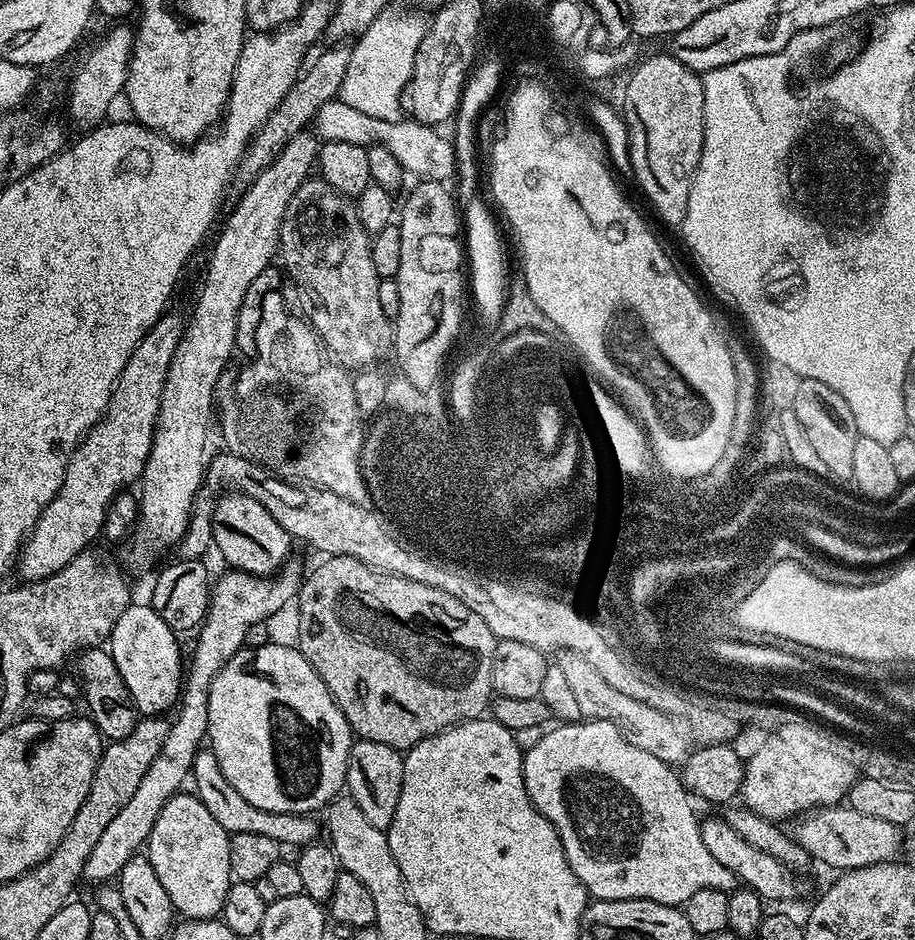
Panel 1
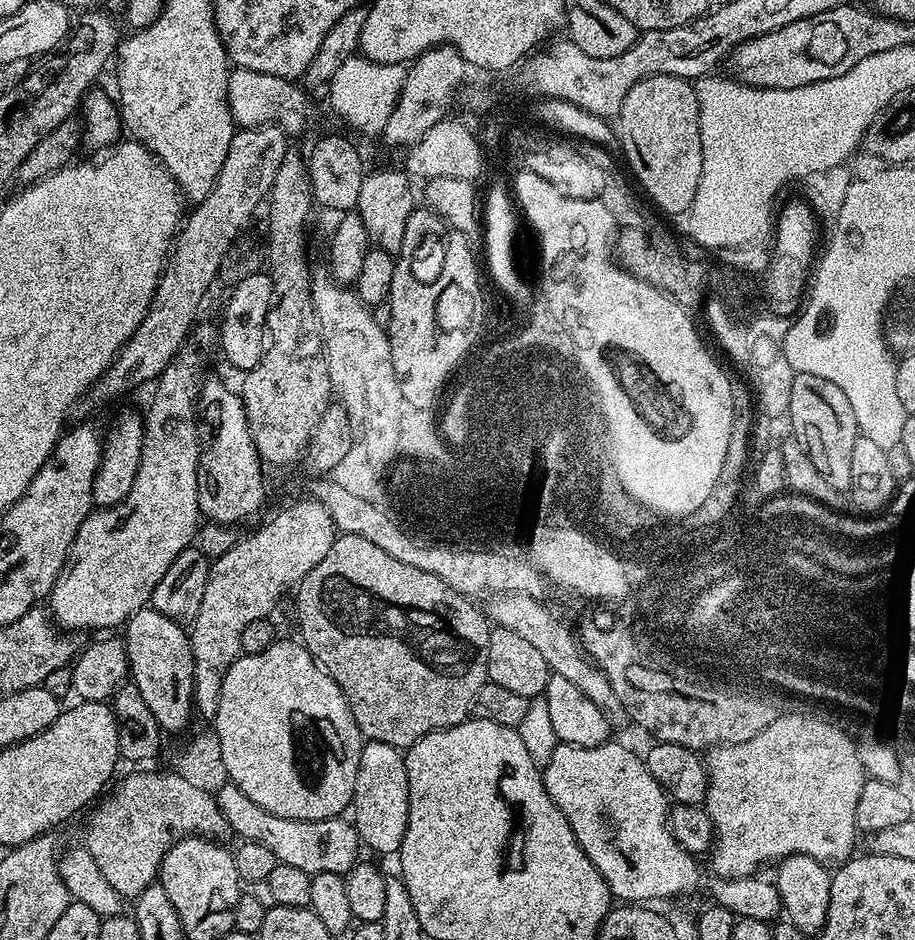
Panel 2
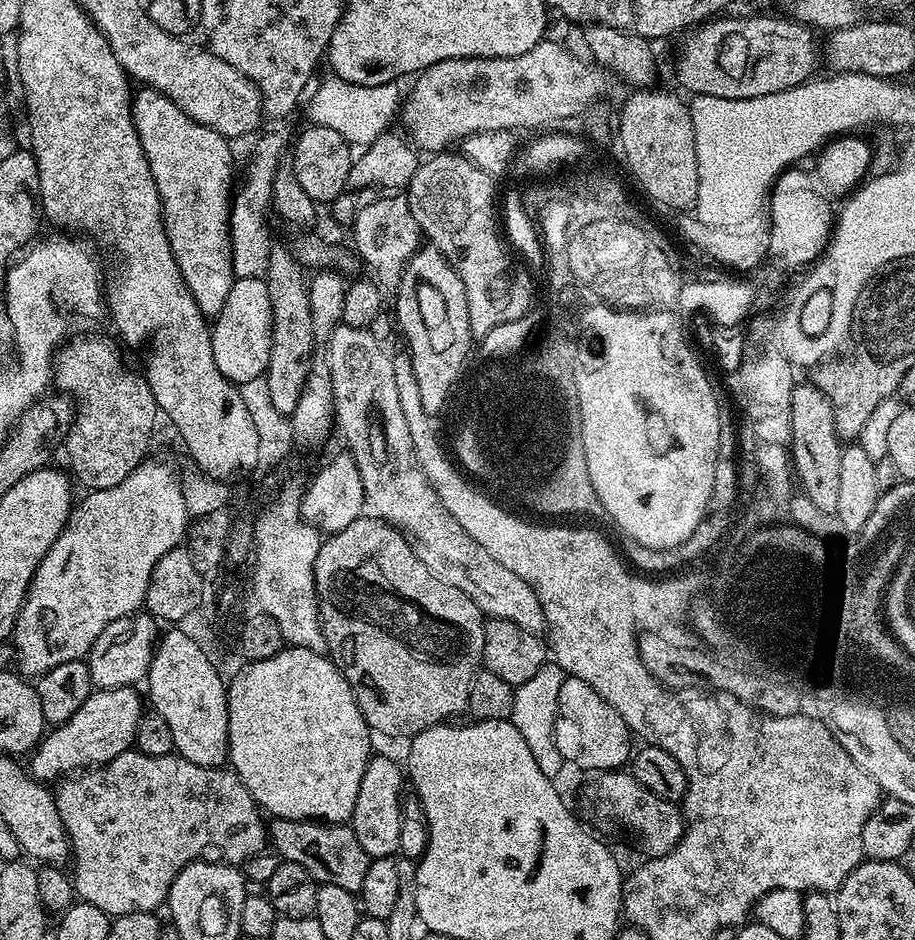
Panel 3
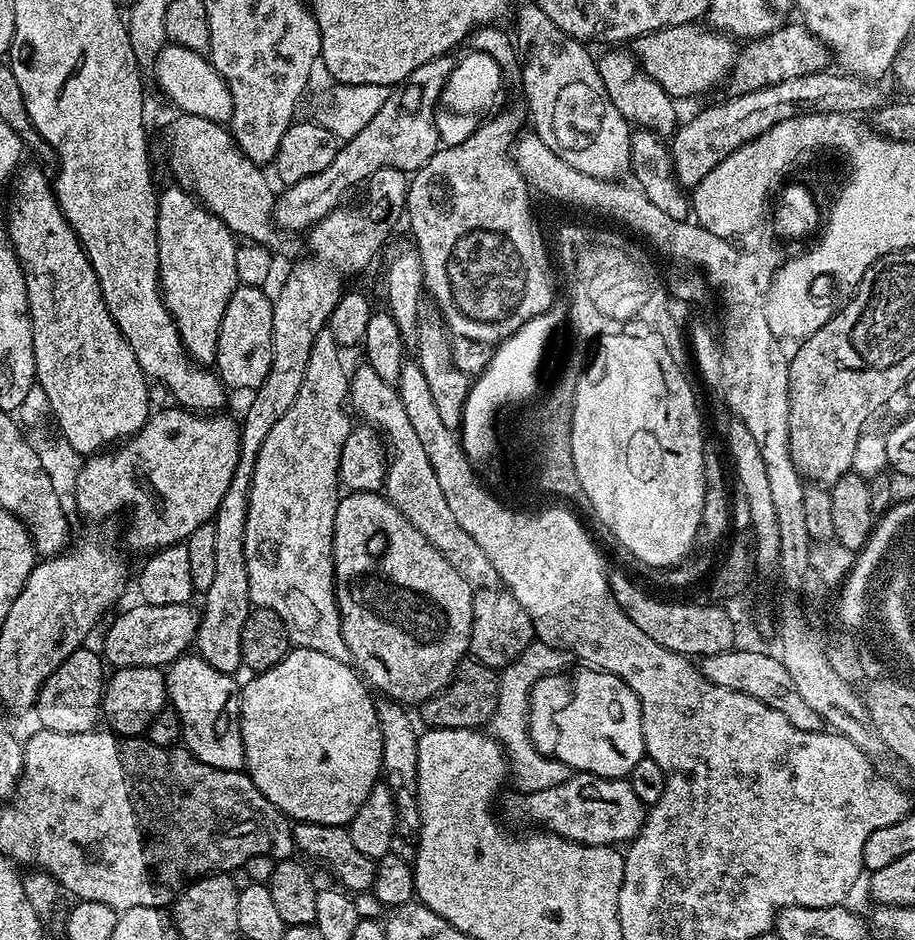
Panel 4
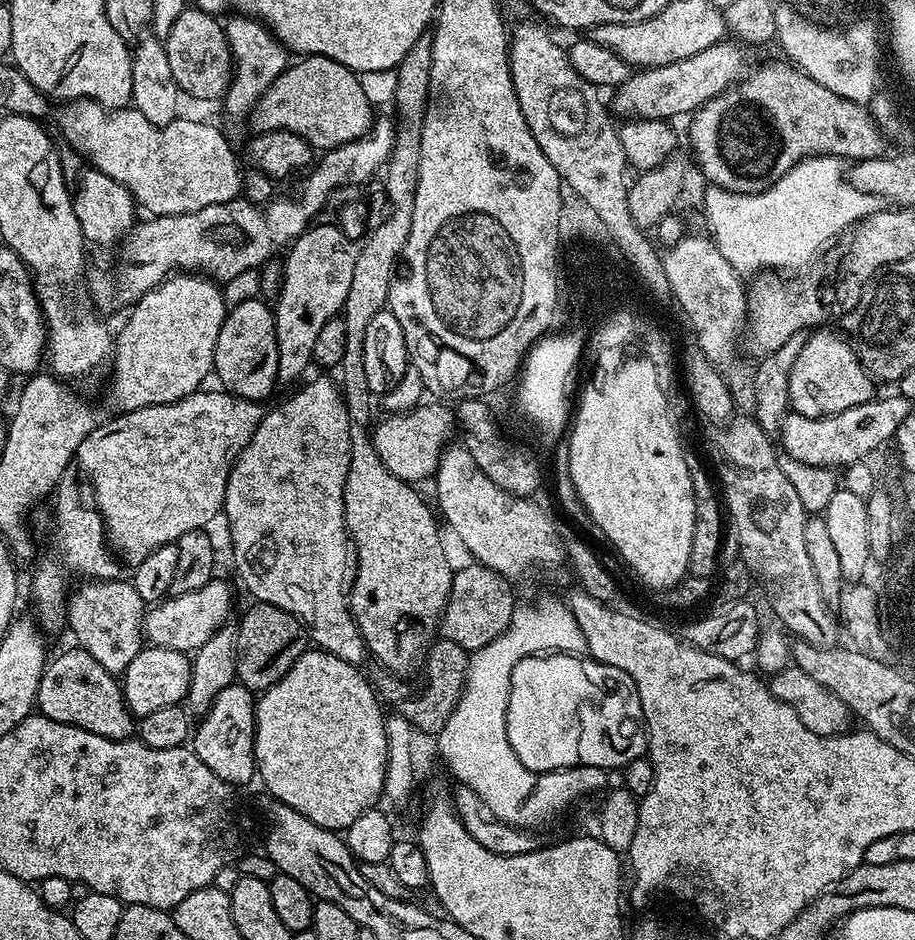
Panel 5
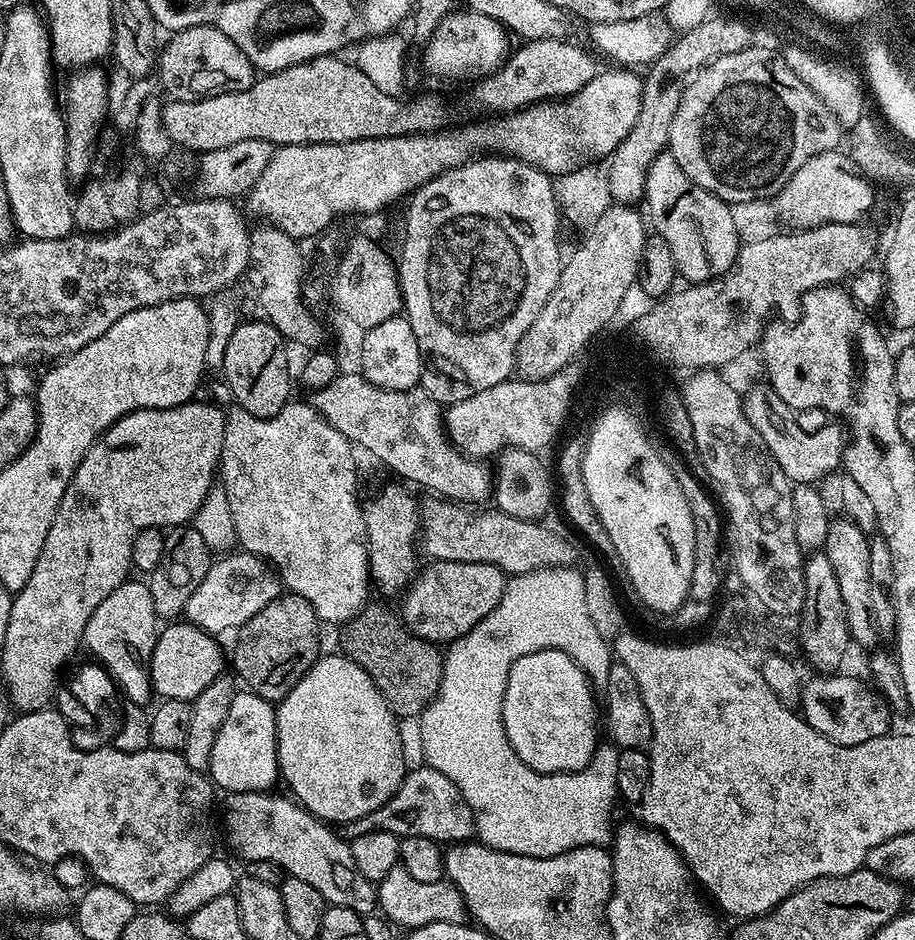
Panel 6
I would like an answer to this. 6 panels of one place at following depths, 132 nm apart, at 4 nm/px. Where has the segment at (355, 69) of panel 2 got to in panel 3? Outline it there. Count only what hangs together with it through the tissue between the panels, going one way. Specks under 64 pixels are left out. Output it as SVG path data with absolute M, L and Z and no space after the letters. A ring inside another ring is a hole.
M339 78L321 79L318 83L318 94L307 101L308 116L312 124L338 130L349 146L367 146L374 143L383 132L393 127L392 119L397 119L402 108L402 88L393 82L382 86L358 86Z

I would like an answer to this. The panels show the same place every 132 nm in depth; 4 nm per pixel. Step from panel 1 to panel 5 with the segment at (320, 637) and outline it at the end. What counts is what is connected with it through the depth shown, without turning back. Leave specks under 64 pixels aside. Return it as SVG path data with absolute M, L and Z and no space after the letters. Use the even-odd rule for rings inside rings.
M360 422L353 423L350 438L352 457L344 487L344 526L354 549L354 572L356 568L356 577L350 580L352 617L356 619L371 659L373 656L389 673L412 674L408 672L425 663L437 639L438 621L452 589L454 564L448 561L448 552L440 541L437 513L428 509L427 502L412 489L415 487L409 481L398 478L386 468L382 458L378 458L378 450L374 450L369 429L364 429Z

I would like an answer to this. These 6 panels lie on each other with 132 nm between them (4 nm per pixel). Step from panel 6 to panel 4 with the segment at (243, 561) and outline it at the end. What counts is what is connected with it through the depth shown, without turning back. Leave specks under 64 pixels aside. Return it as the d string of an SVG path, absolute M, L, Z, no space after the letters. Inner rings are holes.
M136 602L108 628L104 636L102 656L113 669L150 666L160 668L185 655L193 647L196 627L200 624L197 609L191 603L178 606L150 606Z

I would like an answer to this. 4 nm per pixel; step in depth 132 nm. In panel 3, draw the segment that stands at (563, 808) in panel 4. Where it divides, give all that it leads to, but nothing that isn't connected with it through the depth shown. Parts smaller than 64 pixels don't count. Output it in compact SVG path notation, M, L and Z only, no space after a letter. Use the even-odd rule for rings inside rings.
M628 770L602 772L591 779L584 788L584 796L593 814L600 820L613 820L626 831L633 832L644 847L645 857L665 856L678 844L684 833L684 814L679 803L650 794L650 790L646 790Z

